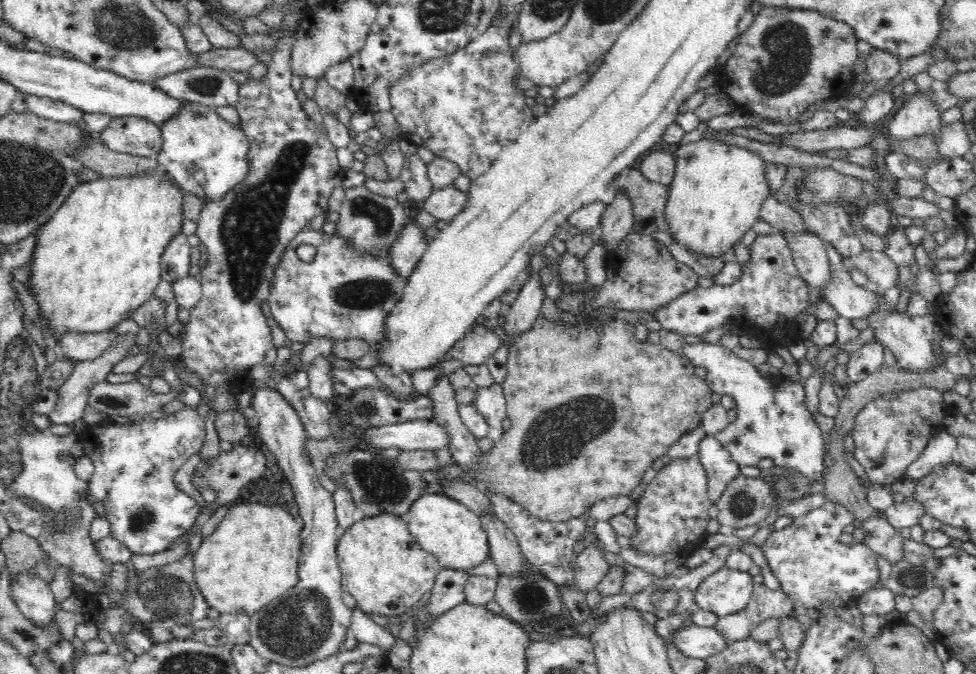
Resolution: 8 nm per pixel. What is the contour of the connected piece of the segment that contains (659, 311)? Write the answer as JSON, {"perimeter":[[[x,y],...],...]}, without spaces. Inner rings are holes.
{"perimeter":[[[771,232],[766,235],[757,235],[750,244],[750,259],[746,264],[740,266],[742,276],[726,285],[711,285],[709,287],[694,286],[692,290],[679,295],[678,298],[670,300],[664,306],[648,310],[662,326],[662,329],[680,334],[682,337],[691,336],[702,337],[708,332],[716,331],[717,328],[725,325],[734,325],[743,331],[743,335],[754,335],[761,344],[760,349],[766,353],[776,353],[777,347],[790,346],[797,339],[800,339],[800,327],[797,324],[797,318],[803,315],[809,304],[808,283],[801,277],[798,267],[793,259],[793,252],[789,248],[788,241],[784,233]]]}

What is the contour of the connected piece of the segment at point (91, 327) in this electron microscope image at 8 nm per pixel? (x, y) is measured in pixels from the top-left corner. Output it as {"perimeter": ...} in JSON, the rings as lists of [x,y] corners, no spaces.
{"perimeter":[[[154,173],[145,177],[101,177],[98,181],[85,182],[78,185],[70,196],[64,201],[64,204],[53,214],[53,217],[39,230],[40,234],[36,236],[36,246],[34,254],[28,262],[28,282],[24,286],[28,288],[29,294],[38,304],[38,326],[47,327],[48,332],[52,332],[57,346],[60,344],[60,338],[66,334],[98,334],[106,331],[114,331],[124,320],[131,318],[131,314],[140,308],[150,296],[154,295],[154,290],[158,282],[162,279],[161,258],[168,242],[172,240],[175,234],[181,232],[182,220],[182,194],[178,190],[174,180],[164,173]]]}

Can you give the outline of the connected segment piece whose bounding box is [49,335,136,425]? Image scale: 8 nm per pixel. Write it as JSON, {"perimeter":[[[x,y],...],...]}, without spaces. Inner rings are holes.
{"perimeter":[[[120,336],[120,342],[114,350],[108,350],[100,358],[92,361],[78,361],[72,376],[58,390],[58,406],[49,419],[54,424],[73,424],[82,418],[89,404],[90,392],[98,382],[106,381],[114,365],[122,361],[128,350],[136,342],[134,336]]]}

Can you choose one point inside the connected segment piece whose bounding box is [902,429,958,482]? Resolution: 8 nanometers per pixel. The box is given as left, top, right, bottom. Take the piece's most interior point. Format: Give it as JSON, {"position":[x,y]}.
{"position":[940,451]}

